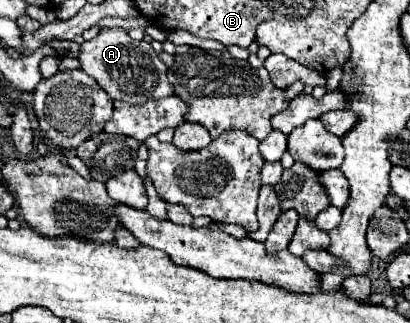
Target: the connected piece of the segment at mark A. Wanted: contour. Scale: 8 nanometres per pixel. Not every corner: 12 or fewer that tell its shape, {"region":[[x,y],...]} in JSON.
{"region":[[101,28],[77,60],[113,100],[173,94],[151,44]]}

